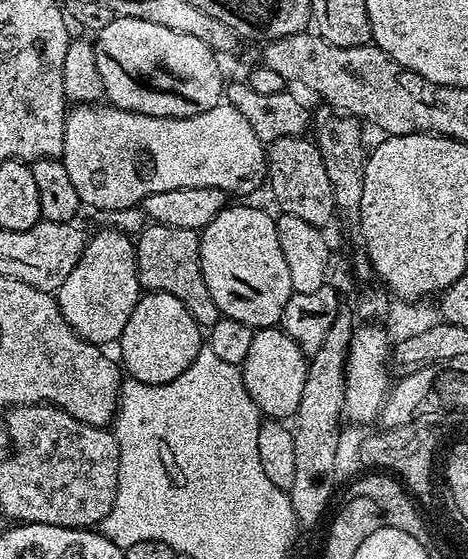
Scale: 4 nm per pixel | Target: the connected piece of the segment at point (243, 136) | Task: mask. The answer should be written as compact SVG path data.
M79 104L74 107L67 115L67 123L65 124L65 144L63 145L63 153L61 161L65 164L65 168L69 172L69 176L73 179L73 184L77 187L77 196L80 203L84 207L92 206L95 212L101 210L112 210L113 208L129 208L130 206L138 206L143 199L153 196L157 192L165 192L173 188L221 188L227 195L235 196L235 194L251 194L259 185L264 185L267 178L267 155L265 153L265 144L257 136L257 132L253 132L253 128L249 128L249 120L245 120L245 116L241 116L241 112L237 112L237 108L220 104L209 108L209 112L201 112L197 116L189 116L188 118L162 118L161 116L145 116L144 114L135 114L132 110L122 110L110 104Z

